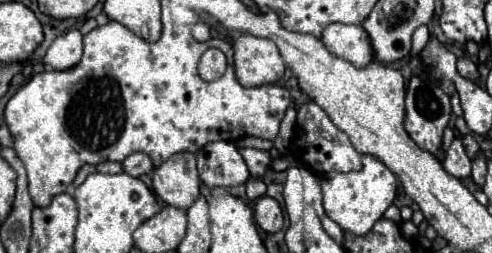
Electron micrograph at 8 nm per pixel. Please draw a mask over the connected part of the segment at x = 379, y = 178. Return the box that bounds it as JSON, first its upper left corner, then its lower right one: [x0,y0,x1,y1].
[321,155,397,235]

